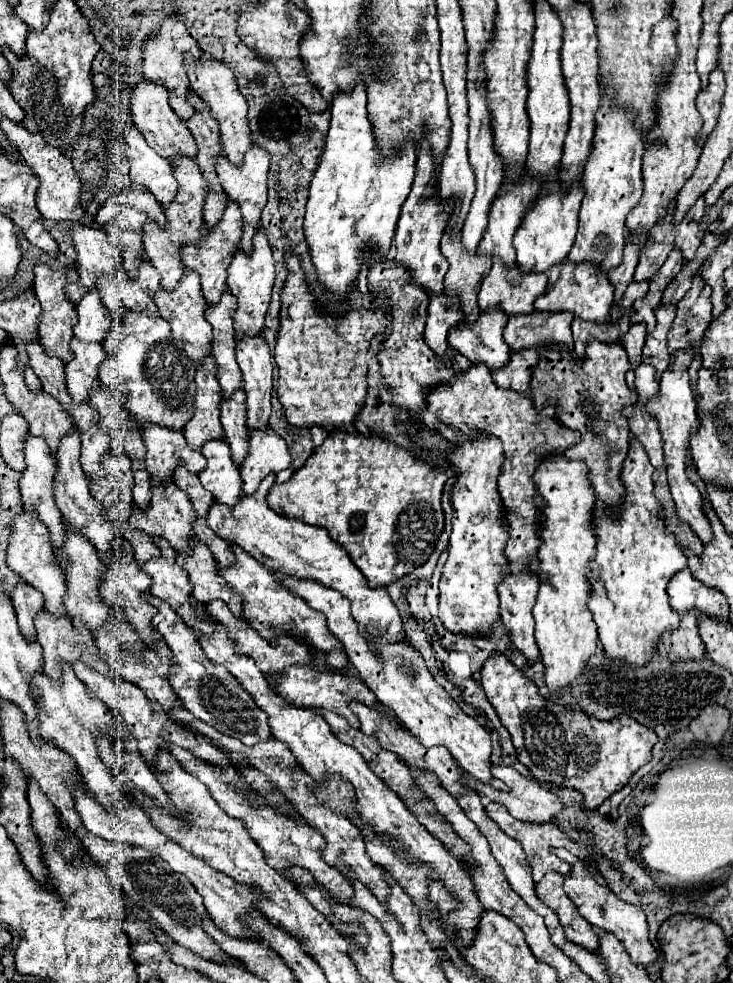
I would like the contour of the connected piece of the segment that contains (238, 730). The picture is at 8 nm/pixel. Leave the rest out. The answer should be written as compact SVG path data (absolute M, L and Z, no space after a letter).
M158 601L158 617L152 619L152 627L164 637L176 659L176 665L170 667L170 685L194 717L218 729L220 733L226 733L228 737L240 739L244 745L272 739L266 713L254 703L242 685L238 685L234 675L230 675L222 665L214 665L202 653L202 647L198 645L198 633L188 627L182 617L178 617L178 613L166 605L166 601Z

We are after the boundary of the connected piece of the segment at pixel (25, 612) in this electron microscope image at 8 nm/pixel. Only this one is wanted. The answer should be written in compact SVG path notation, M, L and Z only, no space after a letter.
M22 583L12 593L12 605L18 615L18 625L22 629L22 635L28 641L36 641L34 637L34 617L38 615L38 609L44 609L44 597L28 583Z

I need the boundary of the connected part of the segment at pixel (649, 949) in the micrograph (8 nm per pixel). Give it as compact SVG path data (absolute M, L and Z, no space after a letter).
M556 849L556 855L564 861L568 861L572 865L572 875L566 877L564 883L564 891L570 897L570 901L576 905L578 913L596 929L602 929L606 933L612 933L618 937L618 941L622 941L622 945L626 947L632 963L640 965L640 967L648 967L650 963L654 963L658 959L656 949L652 947L650 939L648 939L648 925L646 925L646 915L642 909L620 901L606 885L600 885L594 875L588 871L586 863L582 863L578 857L572 857L572 853L568 853L566 849Z

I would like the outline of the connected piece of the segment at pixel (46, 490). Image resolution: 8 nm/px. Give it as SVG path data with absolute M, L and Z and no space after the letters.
M28 435L24 453L26 453L26 465L28 465L26 471L22 471L22 479L20 479L20 493L22 493L24 507L30 509L30 513L36 513L36 517L40 517L40 521L48 527L54 549L62 549L64 521L62 521L62 513L60 513L56 499L54 499L54 475L56 475L54 459L50 457L50 453L46 449L46 441L42 437Z

